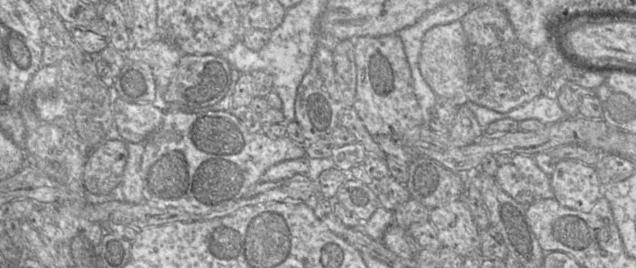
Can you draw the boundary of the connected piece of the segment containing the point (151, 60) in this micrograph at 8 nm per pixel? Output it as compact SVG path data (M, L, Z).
M158 39L144 48L130 47L122 52L126 61L146 63L152 70L158 98L163 98L182 52L172 44Z

